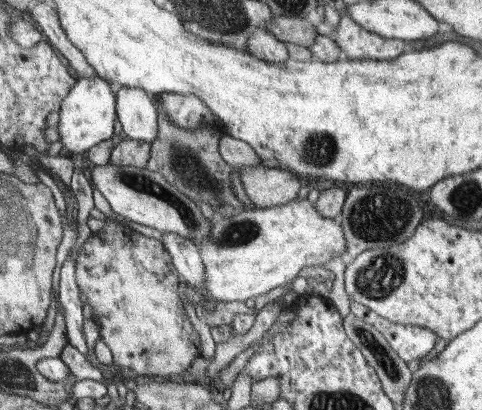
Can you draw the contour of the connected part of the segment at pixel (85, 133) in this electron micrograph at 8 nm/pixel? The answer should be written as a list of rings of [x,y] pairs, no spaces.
[[[98,75],[78,78],[78,83],[70,89],[68,96],[62,100],[58,131],[60,143],[70,153],[82,153],[94,145],[114,138],[114,123],[117,119],[117,94],[108,79]]]

